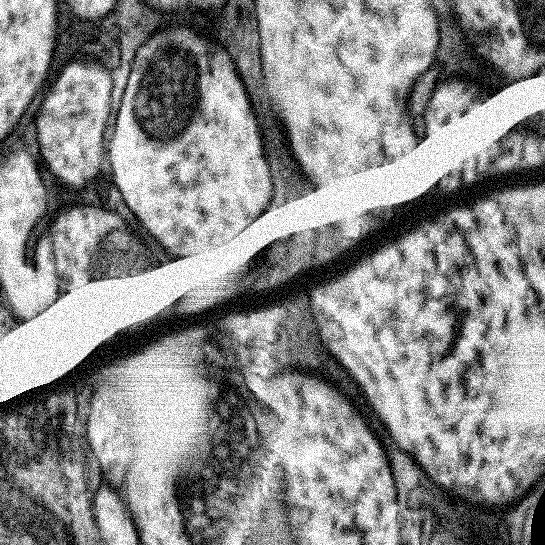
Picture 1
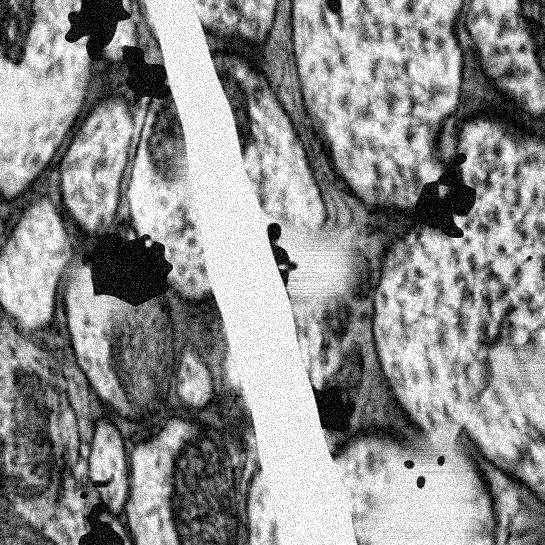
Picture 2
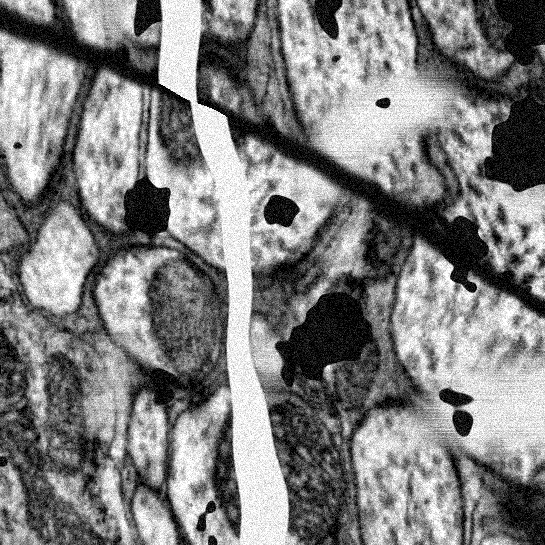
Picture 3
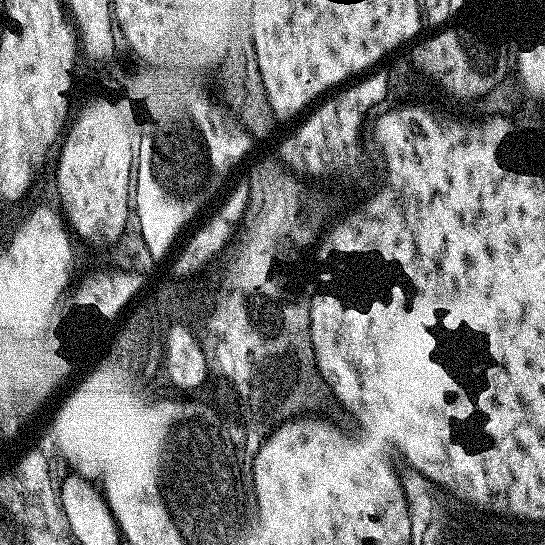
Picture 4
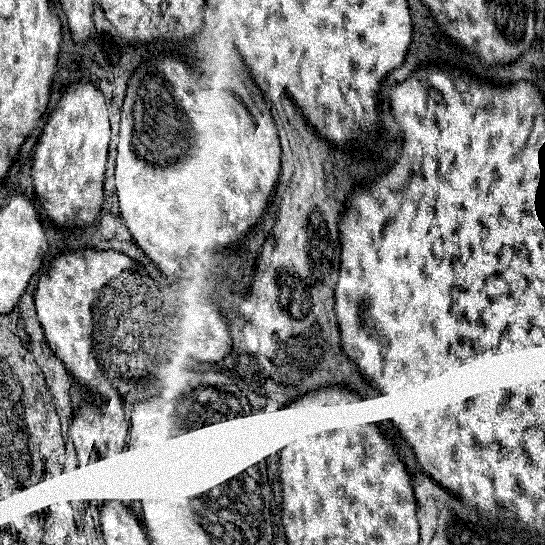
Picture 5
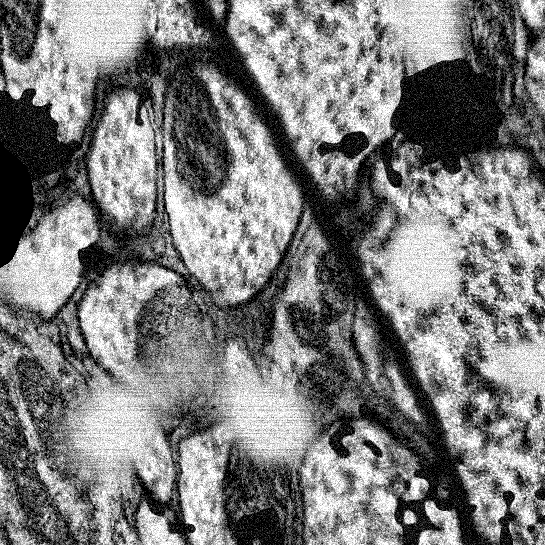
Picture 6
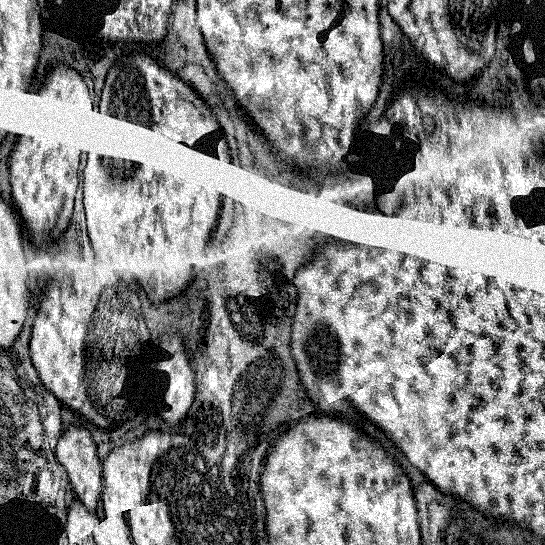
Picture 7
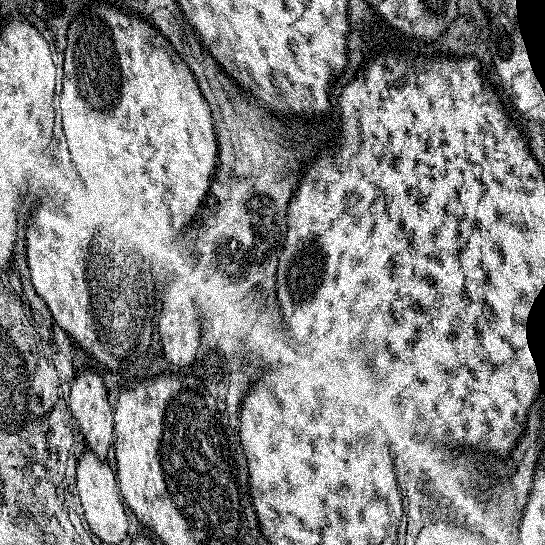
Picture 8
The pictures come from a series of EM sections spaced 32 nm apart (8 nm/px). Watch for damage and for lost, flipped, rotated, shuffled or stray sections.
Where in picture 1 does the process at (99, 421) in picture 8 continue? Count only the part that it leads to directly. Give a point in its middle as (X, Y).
(109, 431)

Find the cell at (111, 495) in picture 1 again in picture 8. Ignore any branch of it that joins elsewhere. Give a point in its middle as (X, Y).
(97, 487)

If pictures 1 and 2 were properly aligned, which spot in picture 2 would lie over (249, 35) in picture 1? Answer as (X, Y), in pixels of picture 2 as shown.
(287, 72)

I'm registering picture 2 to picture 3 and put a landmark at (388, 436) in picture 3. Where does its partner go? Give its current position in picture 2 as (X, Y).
(369, 471)

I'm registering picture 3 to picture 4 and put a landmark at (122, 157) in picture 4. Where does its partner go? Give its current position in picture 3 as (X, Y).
(134, 113)

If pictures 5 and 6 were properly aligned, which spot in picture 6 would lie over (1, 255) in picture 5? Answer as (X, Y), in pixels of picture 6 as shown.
(52, 261)

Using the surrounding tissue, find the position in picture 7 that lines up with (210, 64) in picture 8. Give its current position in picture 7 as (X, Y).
(243, 116)

